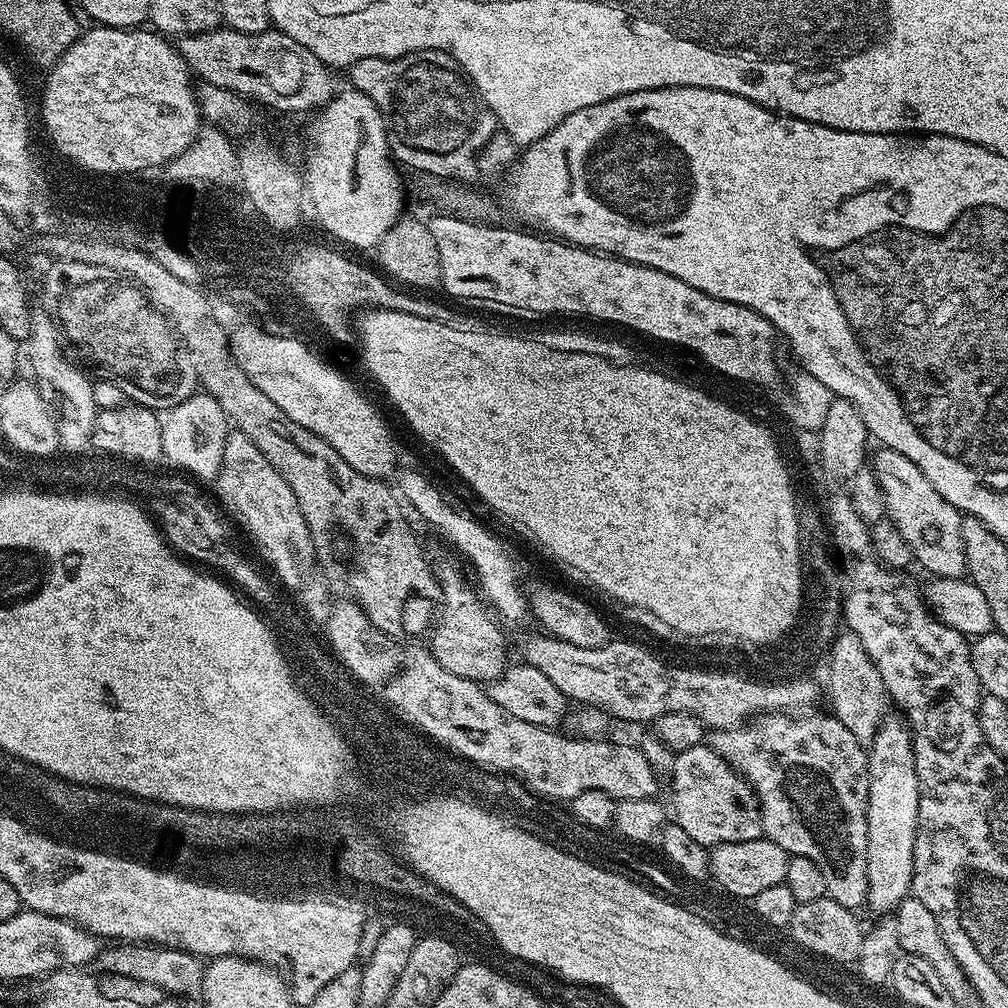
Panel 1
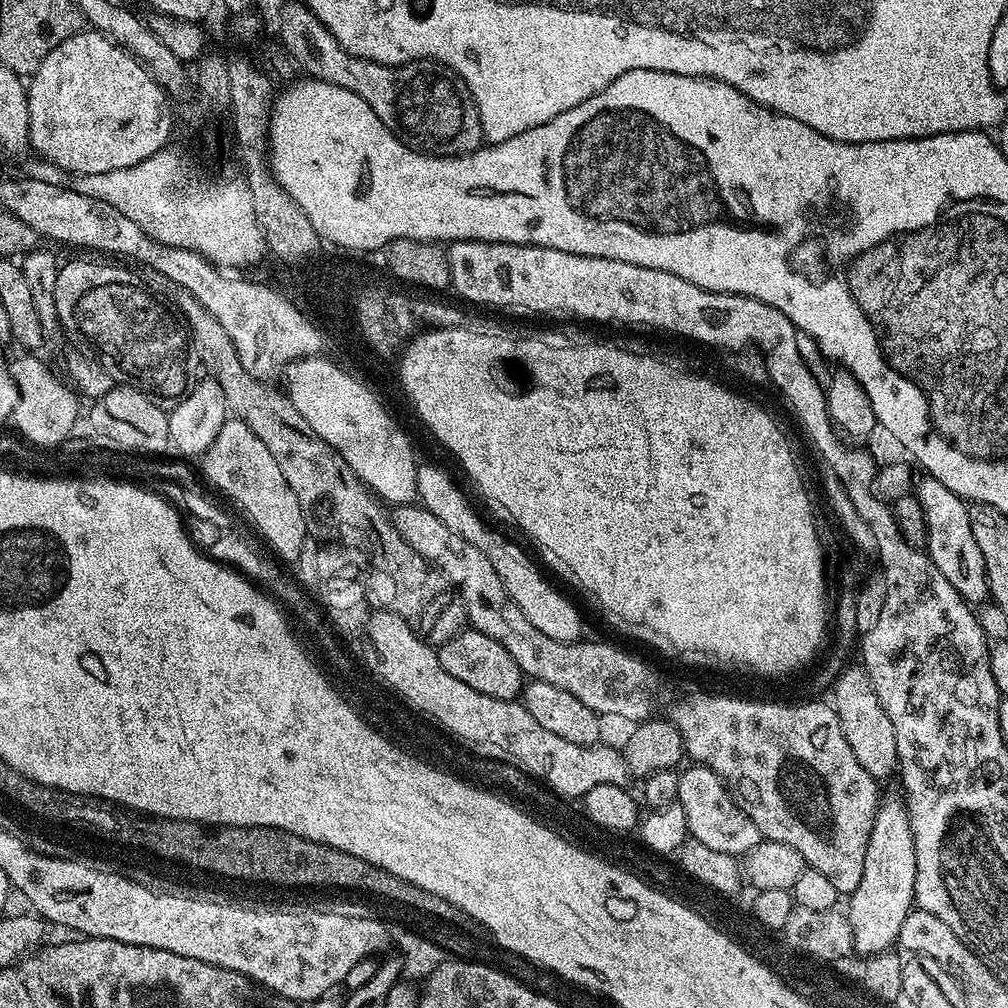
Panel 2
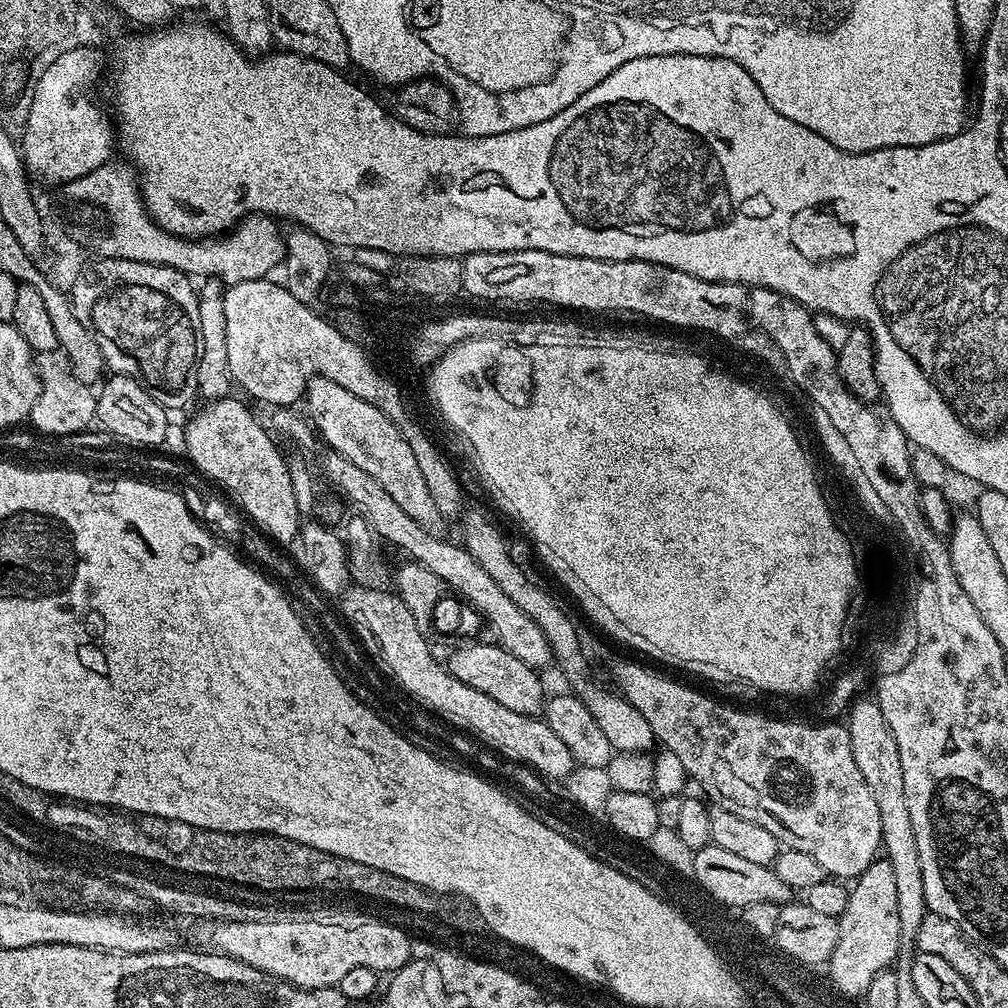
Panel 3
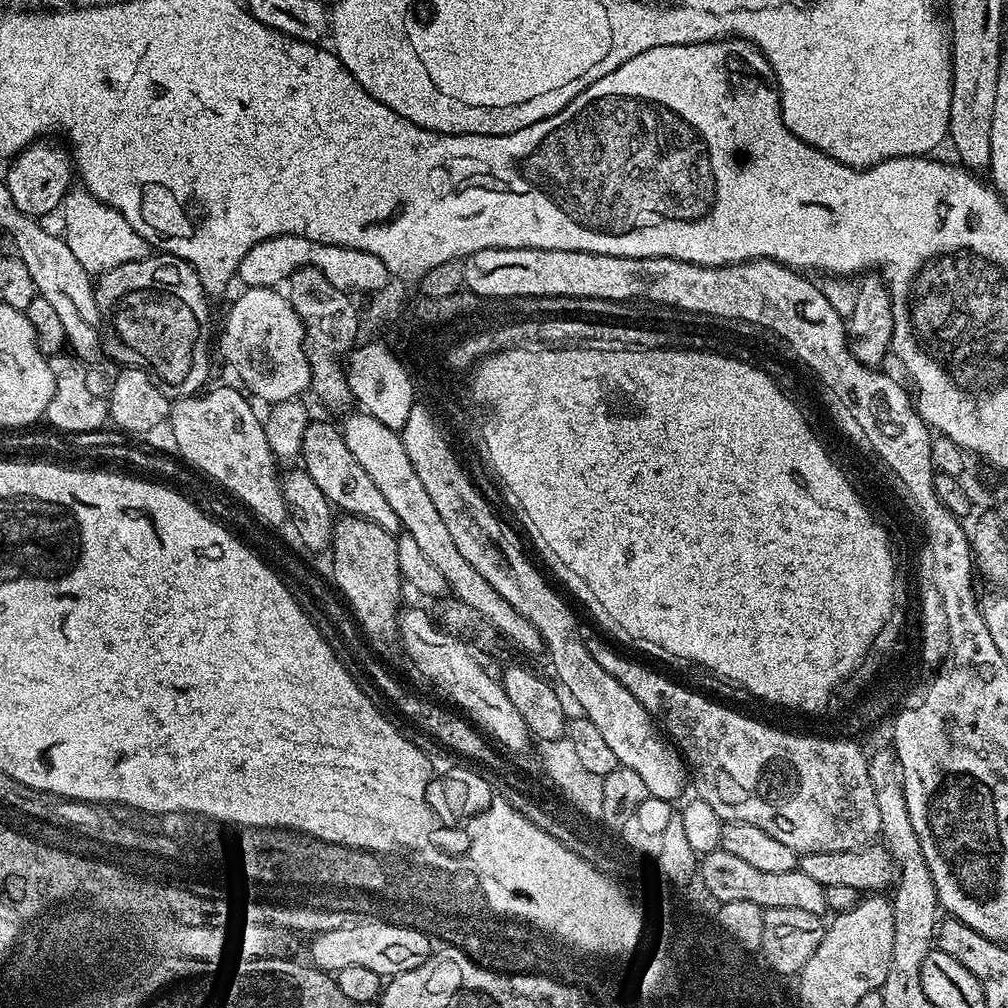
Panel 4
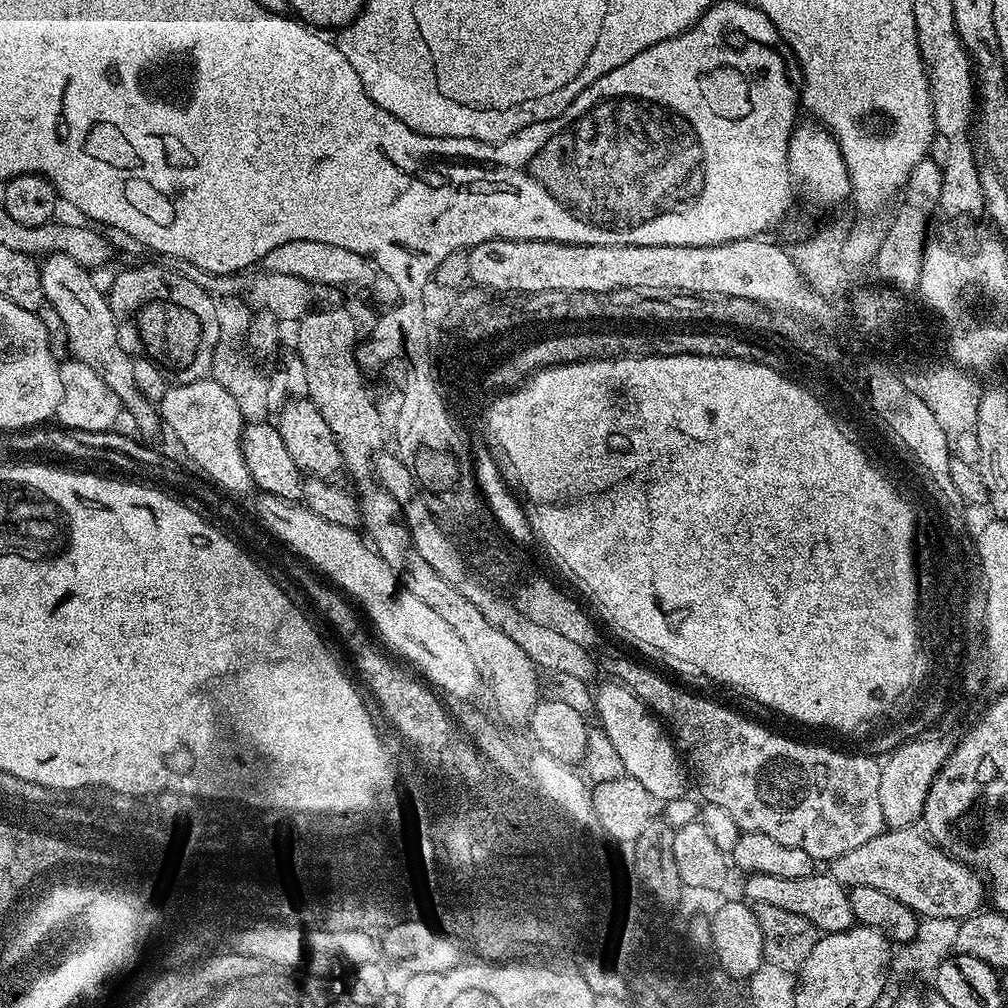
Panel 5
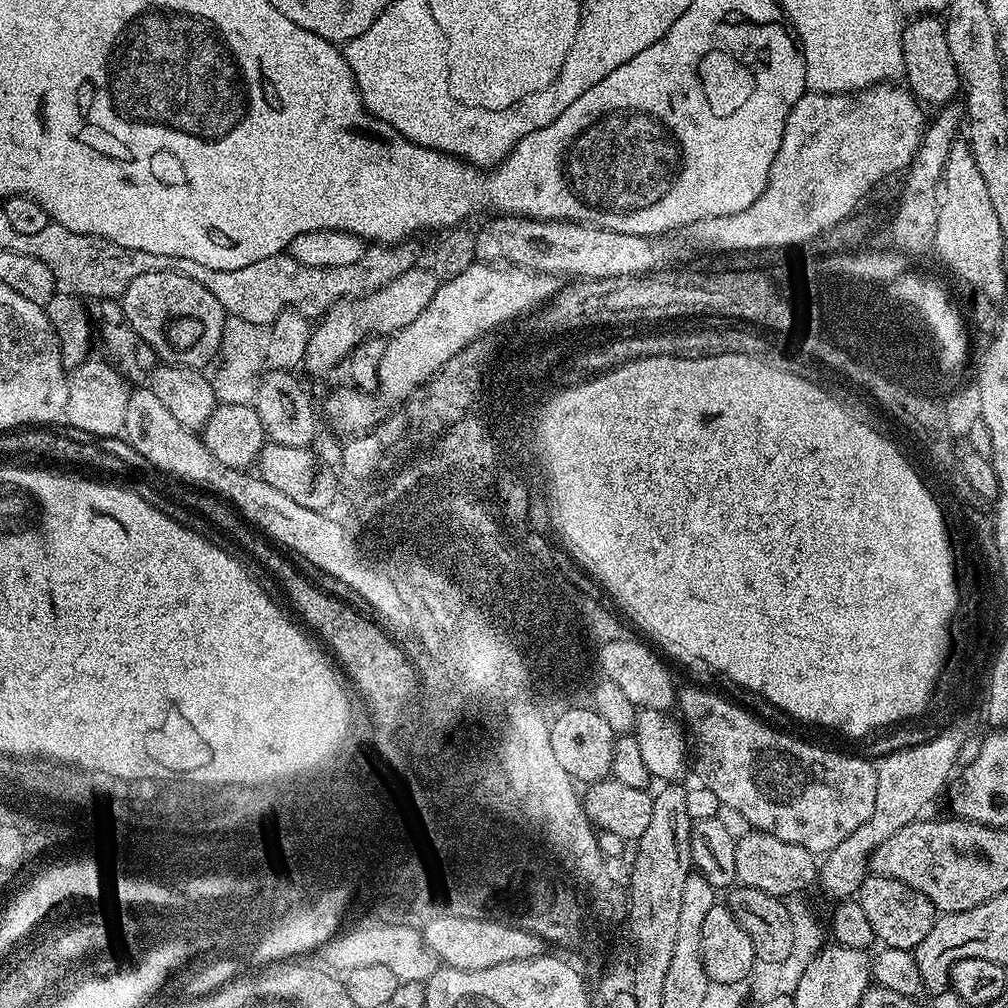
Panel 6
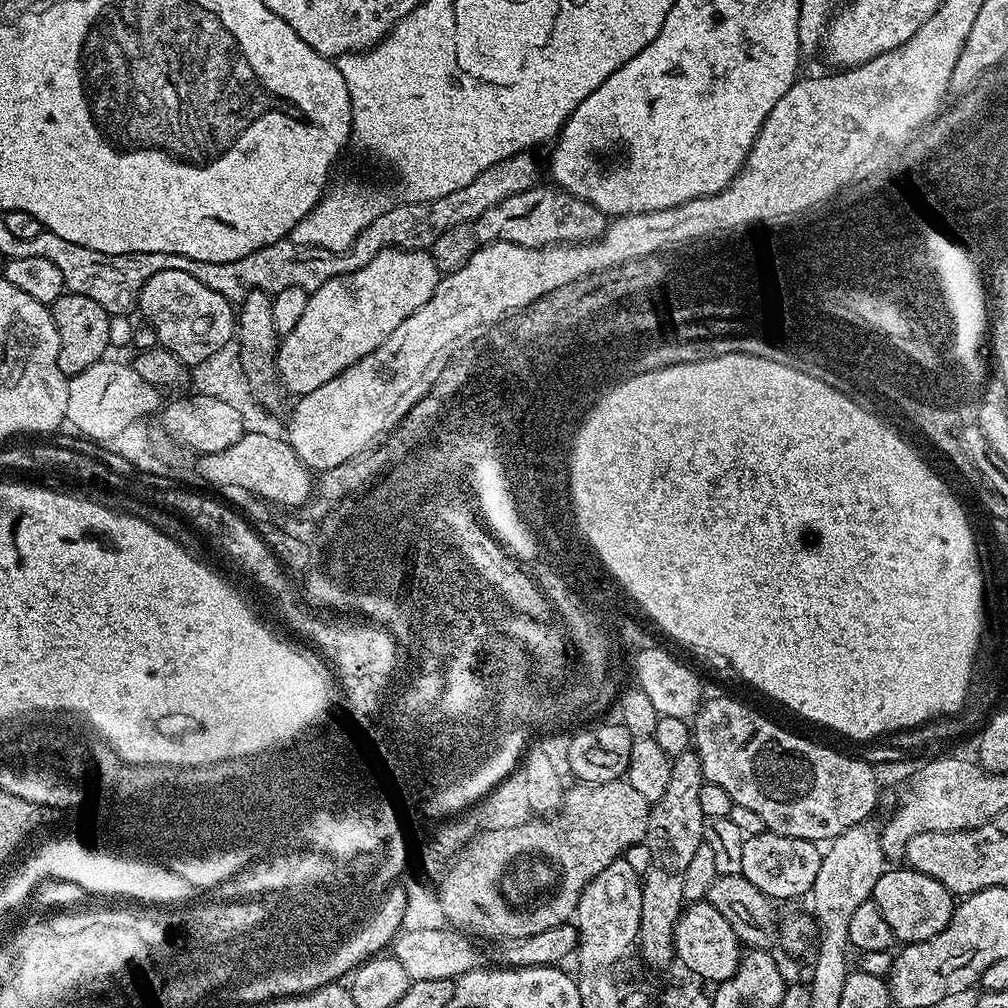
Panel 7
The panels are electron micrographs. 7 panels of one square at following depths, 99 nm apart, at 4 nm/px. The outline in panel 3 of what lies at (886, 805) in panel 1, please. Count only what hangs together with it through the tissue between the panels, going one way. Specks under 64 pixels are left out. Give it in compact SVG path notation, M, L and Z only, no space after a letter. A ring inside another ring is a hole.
M877 858L864 873L855 877L851 885L846 910L838 918L838 942L828 960L826 971L833 986L842 995L860 998L879 972L893 967L901 952L894 870L888 859Z

